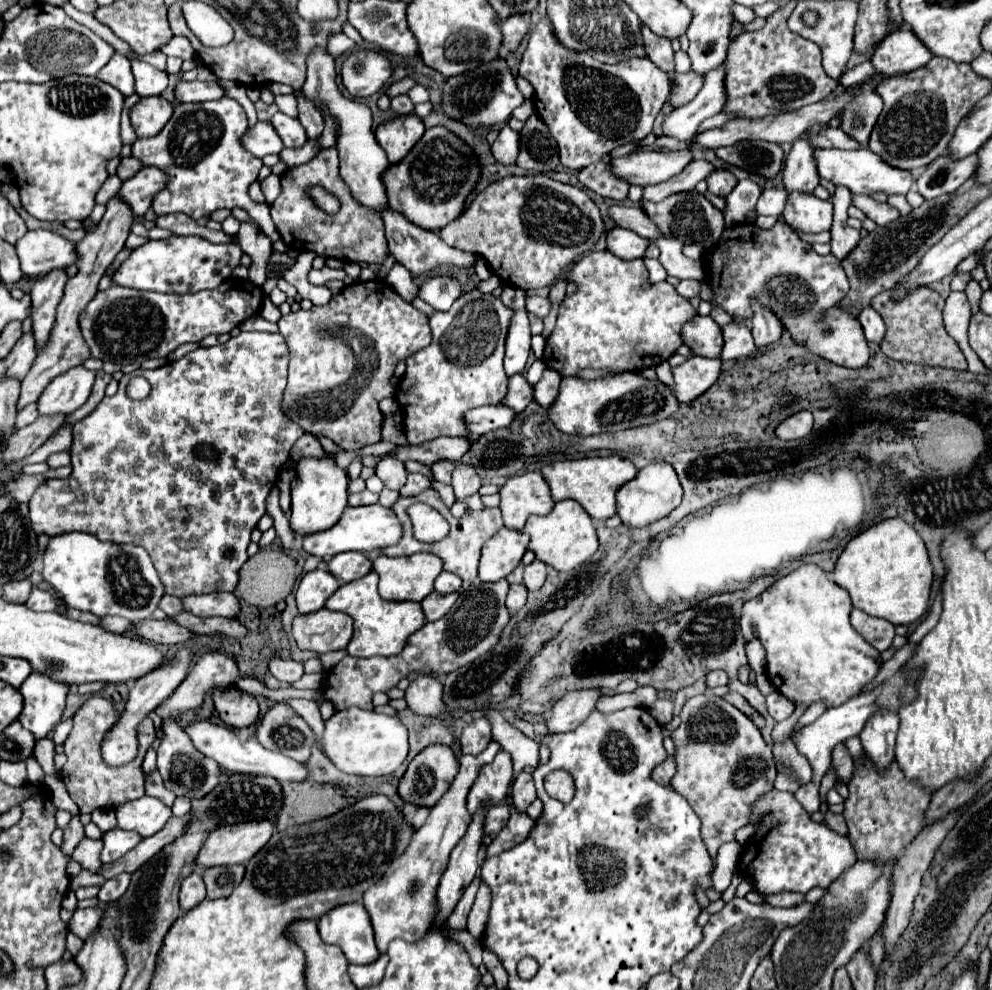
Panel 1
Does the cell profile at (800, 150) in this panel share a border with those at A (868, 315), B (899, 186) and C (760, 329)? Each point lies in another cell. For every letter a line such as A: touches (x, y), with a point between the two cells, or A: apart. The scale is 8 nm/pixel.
A: apart
B: touches (816, 164)
C: apart

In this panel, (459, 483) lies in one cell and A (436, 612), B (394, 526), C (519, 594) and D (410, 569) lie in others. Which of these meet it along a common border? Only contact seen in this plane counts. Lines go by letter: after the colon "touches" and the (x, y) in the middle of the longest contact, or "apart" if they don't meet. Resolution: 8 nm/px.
A: apart
B: apart
C: apart
D: apart

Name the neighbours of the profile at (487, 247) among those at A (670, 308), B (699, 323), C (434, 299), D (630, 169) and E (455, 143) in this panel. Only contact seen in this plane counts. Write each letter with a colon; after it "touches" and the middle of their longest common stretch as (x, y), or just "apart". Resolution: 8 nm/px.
A: touches (580, 258)
B: apart
C: apart
D: apart
E: touches (455, 218)

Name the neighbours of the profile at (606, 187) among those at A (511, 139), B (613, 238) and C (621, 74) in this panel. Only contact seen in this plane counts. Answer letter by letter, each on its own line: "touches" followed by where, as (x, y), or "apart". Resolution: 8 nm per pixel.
A: apart
B: apart
C: touches (592, 163)

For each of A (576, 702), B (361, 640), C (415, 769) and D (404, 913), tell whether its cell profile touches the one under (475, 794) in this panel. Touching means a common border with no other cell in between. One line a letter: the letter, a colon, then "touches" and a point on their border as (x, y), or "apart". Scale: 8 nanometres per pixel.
A: apart
B: apart
C: apart
D: touches (475, 780)

